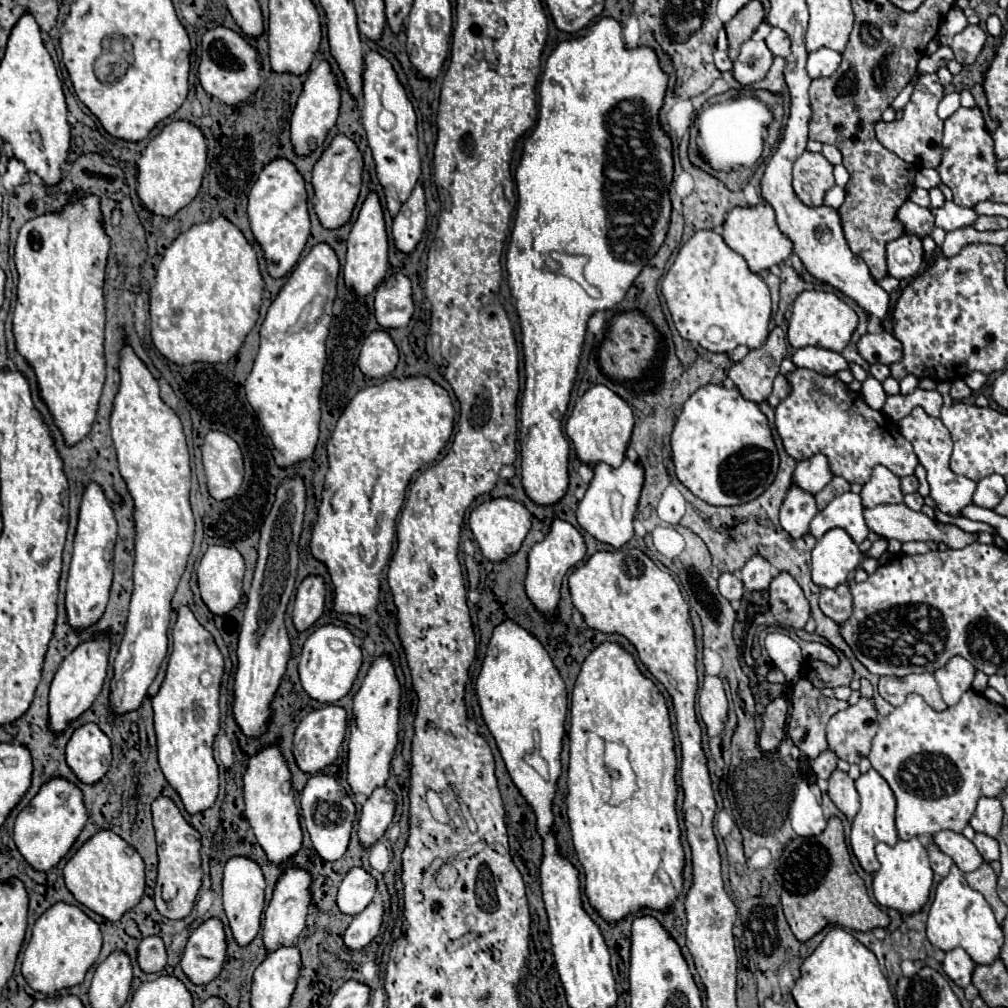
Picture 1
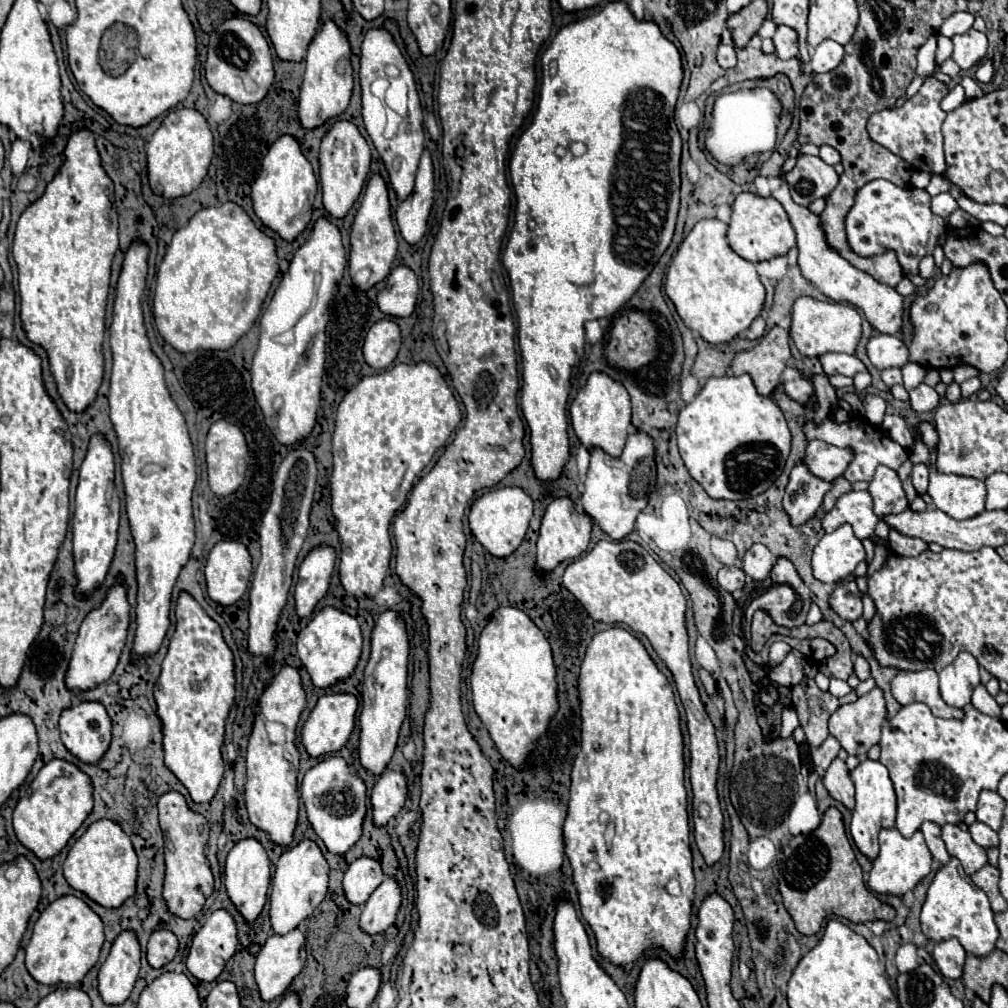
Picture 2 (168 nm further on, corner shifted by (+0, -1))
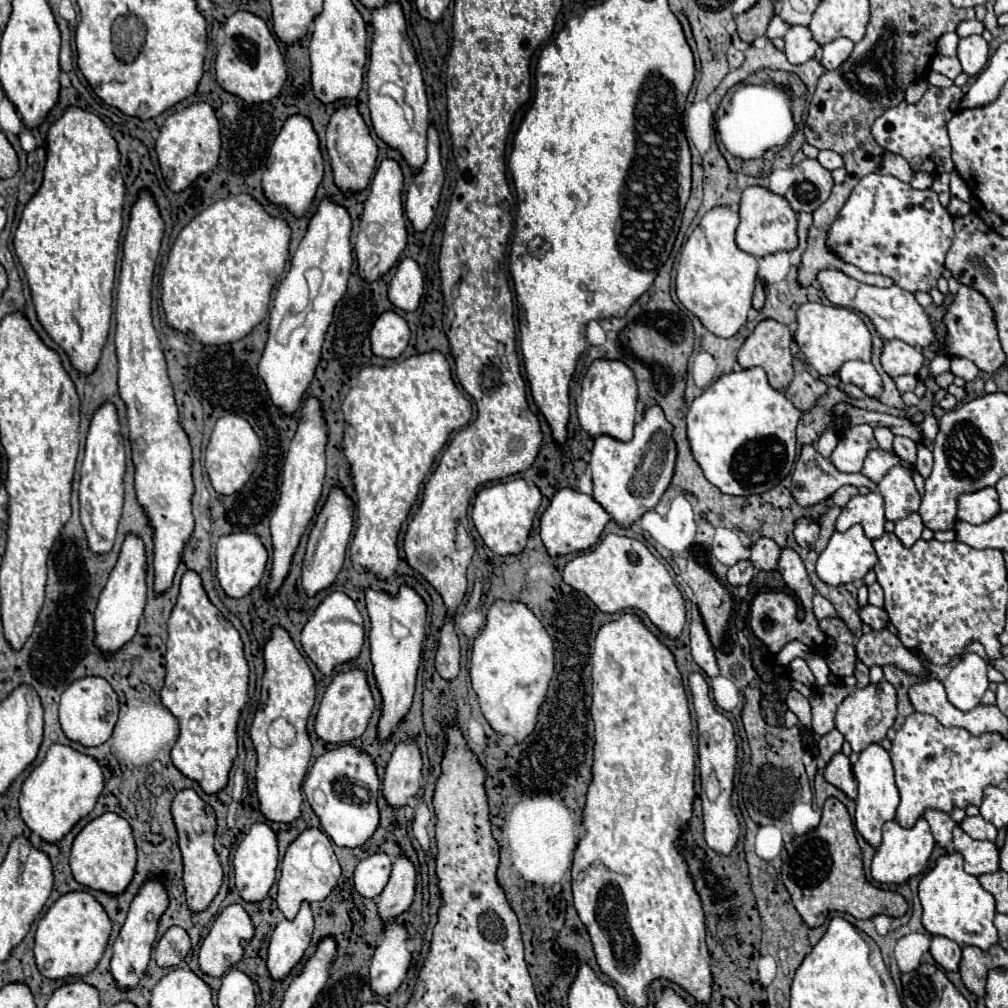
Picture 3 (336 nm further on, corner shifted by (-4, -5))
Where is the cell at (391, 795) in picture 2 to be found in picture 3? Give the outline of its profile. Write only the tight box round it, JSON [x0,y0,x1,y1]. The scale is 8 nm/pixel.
[384,739,422,807]

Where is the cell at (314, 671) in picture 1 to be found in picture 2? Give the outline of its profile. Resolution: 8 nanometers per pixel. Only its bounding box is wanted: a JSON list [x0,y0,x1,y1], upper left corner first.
[296,607,362,689]

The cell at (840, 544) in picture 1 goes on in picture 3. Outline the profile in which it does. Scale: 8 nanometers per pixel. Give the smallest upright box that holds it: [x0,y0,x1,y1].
[816,525,878,585]

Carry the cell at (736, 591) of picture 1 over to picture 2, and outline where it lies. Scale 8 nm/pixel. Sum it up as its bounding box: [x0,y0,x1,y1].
[718,565,744,593]

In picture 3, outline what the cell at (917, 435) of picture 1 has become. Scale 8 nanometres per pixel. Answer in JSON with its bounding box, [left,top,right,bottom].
[958,487,1000,525]

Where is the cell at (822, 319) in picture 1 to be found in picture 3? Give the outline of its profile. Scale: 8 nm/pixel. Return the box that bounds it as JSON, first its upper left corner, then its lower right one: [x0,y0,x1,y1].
[794,303,872,375]

